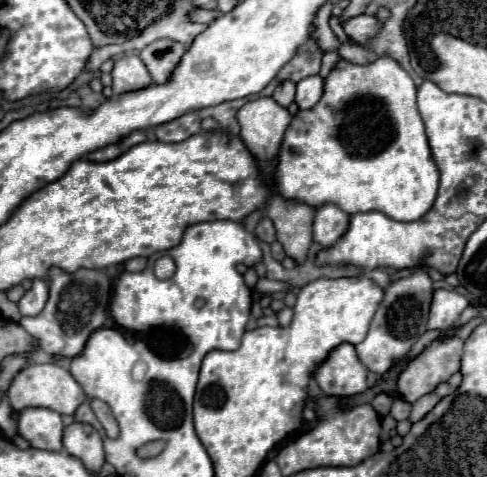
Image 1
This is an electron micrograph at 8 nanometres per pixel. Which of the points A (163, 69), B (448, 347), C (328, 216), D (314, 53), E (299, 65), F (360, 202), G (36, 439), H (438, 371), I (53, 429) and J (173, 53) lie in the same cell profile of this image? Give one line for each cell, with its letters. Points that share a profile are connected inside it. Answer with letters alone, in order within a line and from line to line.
A J
B H
C
D E
F
G I

